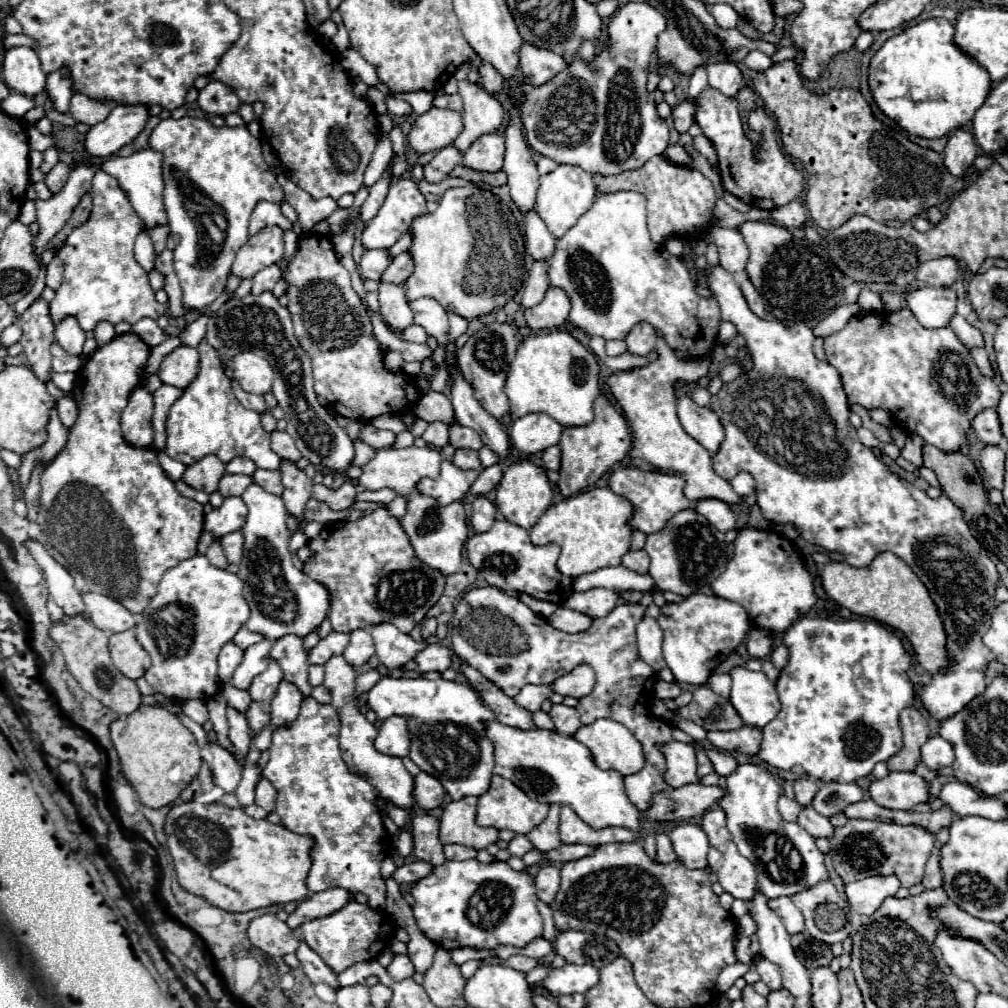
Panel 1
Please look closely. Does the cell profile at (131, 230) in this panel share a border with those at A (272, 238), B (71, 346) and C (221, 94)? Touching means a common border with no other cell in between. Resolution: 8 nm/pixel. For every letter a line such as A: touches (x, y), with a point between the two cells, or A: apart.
A: apart
B: touches (76, 320)
C: apart

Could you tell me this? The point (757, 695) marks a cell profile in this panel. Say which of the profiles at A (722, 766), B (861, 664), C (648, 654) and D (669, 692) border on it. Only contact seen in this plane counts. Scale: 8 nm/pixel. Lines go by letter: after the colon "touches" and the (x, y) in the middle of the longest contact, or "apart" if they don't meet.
A: apart
B: touches (780, 706)
C: apart
D: apart

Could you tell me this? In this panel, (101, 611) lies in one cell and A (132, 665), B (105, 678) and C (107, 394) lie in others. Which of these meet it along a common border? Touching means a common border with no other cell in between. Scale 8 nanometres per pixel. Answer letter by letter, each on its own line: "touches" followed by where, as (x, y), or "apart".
A: touches (122, 631)
B: touches (99, 628)
C: touches (114, 600)

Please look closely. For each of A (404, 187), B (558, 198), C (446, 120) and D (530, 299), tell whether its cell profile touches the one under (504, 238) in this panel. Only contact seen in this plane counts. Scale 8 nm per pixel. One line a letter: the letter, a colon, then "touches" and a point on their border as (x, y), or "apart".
A: touches (414, 220)
B: apart
C: apart
D: touches (523, 282)

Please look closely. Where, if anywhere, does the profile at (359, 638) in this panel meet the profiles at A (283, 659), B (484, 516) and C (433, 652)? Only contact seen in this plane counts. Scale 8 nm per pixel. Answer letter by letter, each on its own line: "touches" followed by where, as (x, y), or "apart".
A: apart
B: apart
C: apart

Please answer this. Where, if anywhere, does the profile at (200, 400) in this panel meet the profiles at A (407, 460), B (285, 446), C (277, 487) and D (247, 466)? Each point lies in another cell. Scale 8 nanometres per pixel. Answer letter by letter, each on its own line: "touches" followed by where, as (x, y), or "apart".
A: apart
B: touches (272, 449)
C: touches (268, 469)
D: touches (244, 456)

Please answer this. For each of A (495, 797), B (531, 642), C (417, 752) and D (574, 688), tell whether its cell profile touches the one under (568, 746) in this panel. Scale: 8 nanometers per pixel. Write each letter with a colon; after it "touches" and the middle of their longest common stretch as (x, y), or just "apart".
A: touches (521, 789)
B: touches (628, 796)
C: touches (492, 743)
D: apart

